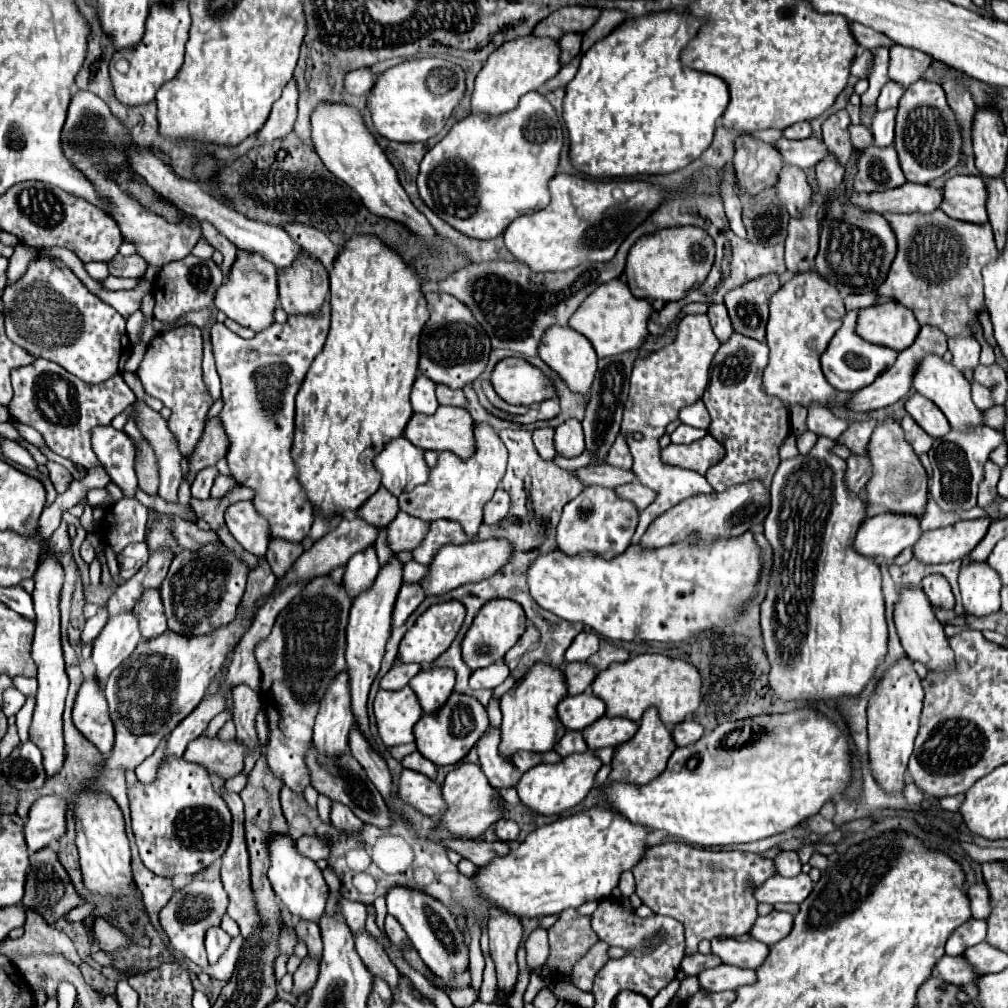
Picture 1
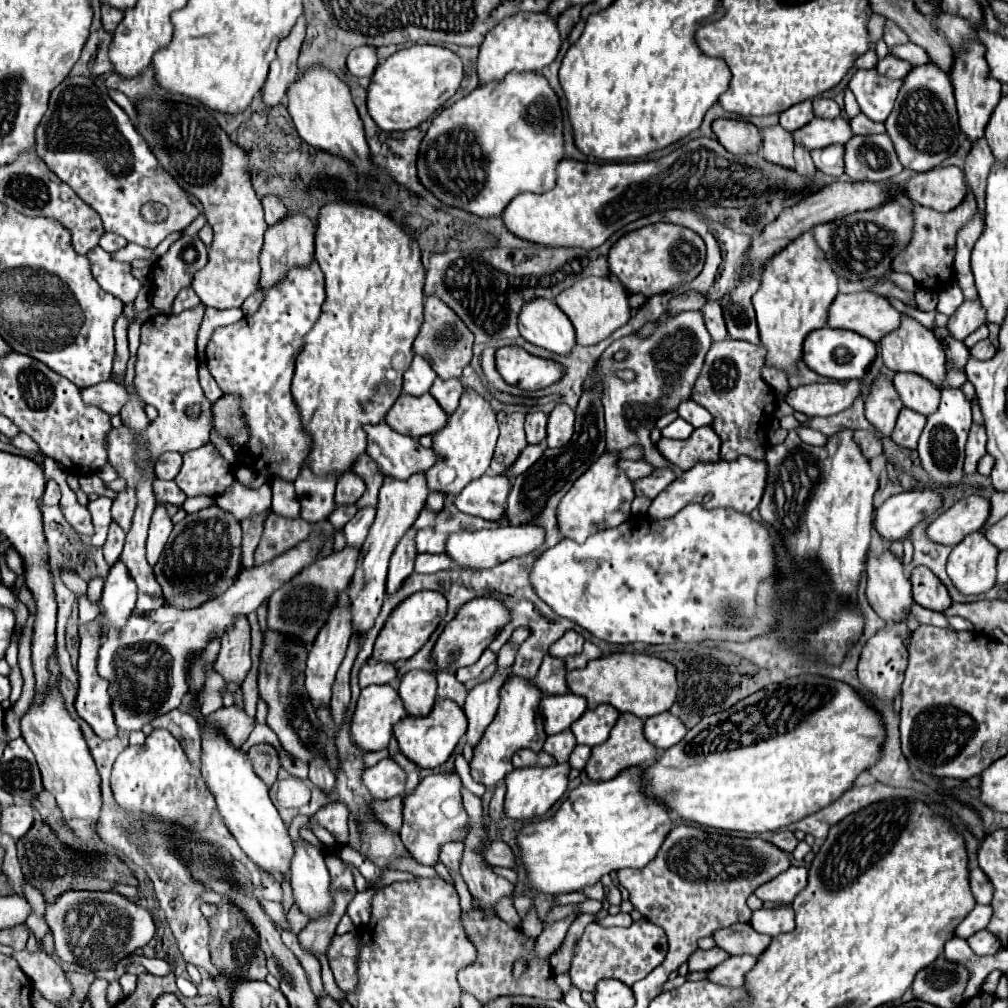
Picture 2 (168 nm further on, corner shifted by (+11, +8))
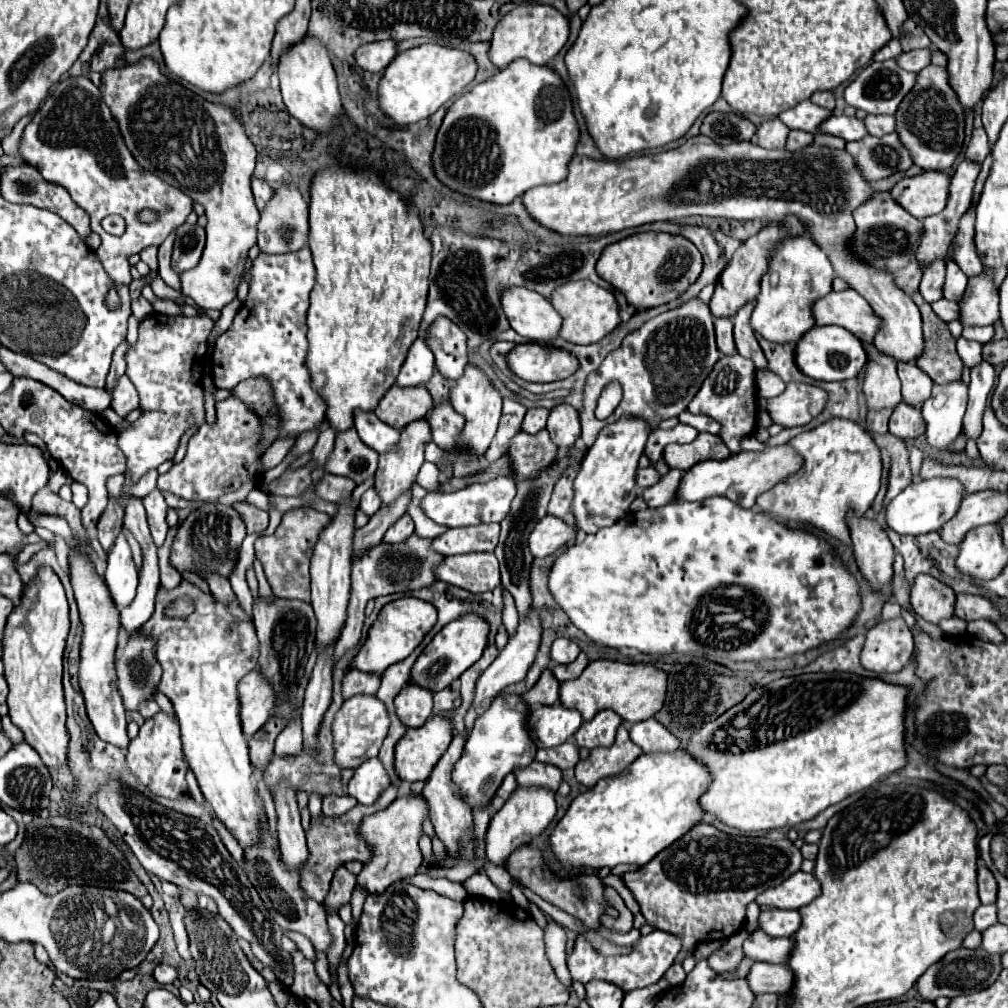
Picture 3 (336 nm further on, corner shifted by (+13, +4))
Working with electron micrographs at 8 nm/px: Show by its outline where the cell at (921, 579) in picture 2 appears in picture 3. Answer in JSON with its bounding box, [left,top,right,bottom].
[912,575,954,623]

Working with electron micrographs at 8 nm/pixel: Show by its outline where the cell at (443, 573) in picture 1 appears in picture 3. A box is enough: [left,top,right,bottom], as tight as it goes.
[530,515,578,557]

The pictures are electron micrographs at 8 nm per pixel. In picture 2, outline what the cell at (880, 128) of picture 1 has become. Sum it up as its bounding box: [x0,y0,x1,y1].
[848,69,902,123]

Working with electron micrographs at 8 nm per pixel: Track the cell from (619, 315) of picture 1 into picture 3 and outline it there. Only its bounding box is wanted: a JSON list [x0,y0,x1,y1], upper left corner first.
[550,281,620,345]

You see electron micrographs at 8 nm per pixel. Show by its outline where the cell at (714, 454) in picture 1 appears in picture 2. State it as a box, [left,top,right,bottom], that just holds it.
[656,427,720,471]

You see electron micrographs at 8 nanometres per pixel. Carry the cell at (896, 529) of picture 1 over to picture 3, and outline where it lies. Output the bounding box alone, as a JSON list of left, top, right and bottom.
[886,477,964,535]

